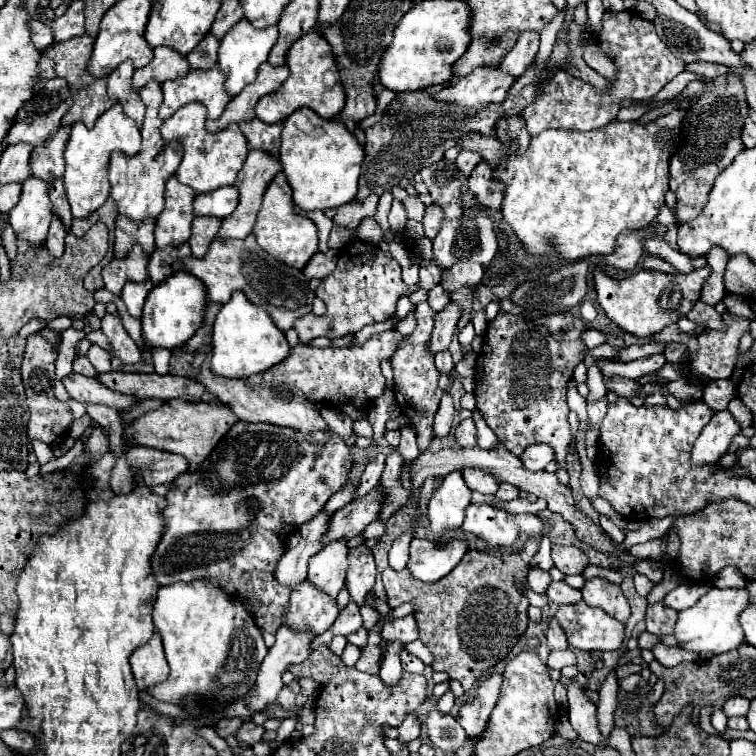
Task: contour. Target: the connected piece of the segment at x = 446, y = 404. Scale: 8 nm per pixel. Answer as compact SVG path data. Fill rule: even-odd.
M444 395L440 401L440 409L434 417L432 429L434 429L434 439L442 439L450 433L452 429L452 421L454 421L454 405L452 405L452 397Z

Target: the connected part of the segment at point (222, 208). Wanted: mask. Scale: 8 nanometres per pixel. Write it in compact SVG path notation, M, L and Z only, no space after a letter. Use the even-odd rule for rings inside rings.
M222 187L218 191L210 191L210 195L198 195L194 199L194 215L226 219L236 205L238 193L234 191L234 187Z

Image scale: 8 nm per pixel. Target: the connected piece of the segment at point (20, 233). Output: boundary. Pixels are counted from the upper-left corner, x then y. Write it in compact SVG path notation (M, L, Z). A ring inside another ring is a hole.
M28 177L22 185L20 203L8 213L8 223L12 225L20 241L28 241L30 245L42 245L48 235L50 219L52 211L46 183Z

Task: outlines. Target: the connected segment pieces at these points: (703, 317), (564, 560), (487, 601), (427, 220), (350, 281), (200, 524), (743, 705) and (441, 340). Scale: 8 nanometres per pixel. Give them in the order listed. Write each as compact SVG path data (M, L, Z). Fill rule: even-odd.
M696 303L690 311L690 315L686 315L690 321L702 325L704 329L724 329L724 323L720 319L720 315L716 313L714 307L706 307L704 303Z
M552 545L552 559L554 567L558 567L564 575L580 575L588 565L586 553L578 547Z
M530 539L520 553L494 557L478 551L468 551L458 567L438 583L422 583L410 571L396 573L386 569L382 581L388 593L388 605L394 609L406 601L414 603L414 617L420 629L422 643L434 655L432 669L444 671L458 681L466 693L518 643L528 625L528 599L520 593L514 581L524 581L528 563L538 551L538 539Z
M430 205L430 207L426 207L426 215L424 215L422 225L424 225L424 235L426 235L428 239L434 239L434 237L438 235L442 217L444 217L444 215L442 215L442 209L440 209L438 205Z
M356 241L348 255L338 263L336 271L326 275L316 289L316 295L326 303L326 315L304 315L294 323L298 337L302 343L308 343L314 337L340 339L346 335L354 335L366 325L384 323L396 311L396 301L400 295L410 295L414 289L402 281L400 265L390 255L382 253L378 247Z
M238 421L236 425L230 427L230 431L220 439L220 443L214 447L214 451L208 455L208 459L200 465L198 471L194 473L182 473L178 475L178 479L174 479L170 483L170 491L166 493L166 509L164 509L164 531L160 537L160 543L150 559L152 565L152 573L158 581L160 587L164 585L172 585L172 583L190 583L190 581L210 581L214 585L218 585L226 595L232 597L240 597L240 595L254 595L260 601L260 607L256 609L256 623L258 627L262 627L268 633L276 633L278 627L282 625L282 607L288 603L290 599L290 591L286 591L286 587L280 587L274 579L274 567L278 563L278 559L282 557L282 551L286 551L286 537L296 531L298 525L310 521L312 517L316 517L324 503L338 491L342 489L342 485L348 479L348 471L352 465L352 455L350 455L350 447L338 437L334 435L334 443L326 443L326 447L314 447L310 443L306 443L306 439L302 439L302 435L298 435L298 431L290 431L288 427L270 427L268 423L246 423L246 421Z
M738 697L738 699L730 699L730 703L726 703L726 707L722 707L722 711L726 713L726 717L738 717L738 715L746 715L748 713L748 699Z
M448 303L448 307L434 317L434 331L432 331L432 337L428 343L430 353L440 353L440 351L448 349L448 345L456 333L458 317L460 317L460 307L456 307L454 303Z

